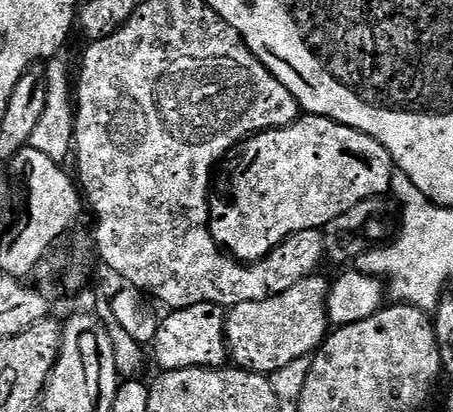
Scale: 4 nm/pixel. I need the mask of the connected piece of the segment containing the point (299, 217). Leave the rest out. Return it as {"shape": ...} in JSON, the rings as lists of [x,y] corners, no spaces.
{"shape":[[[303,114],[287,127],[259,131],[245,140],[241,151],[242,156],[234,167],[234,188],[230,191],[230,200],[222,199],[219,203],[214,201],[210,204],[210,238],[230,258],[242,264],[260,262],[294,234],[325,229],[354,205],[365,199],[385,196],[396,170],[388,149],[384,149],[380,141],[323,115]]]}

